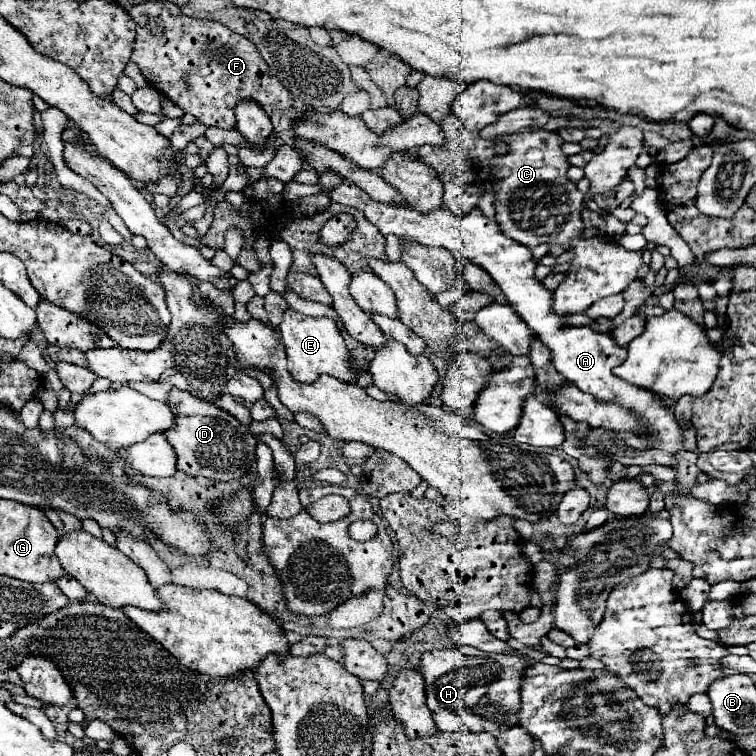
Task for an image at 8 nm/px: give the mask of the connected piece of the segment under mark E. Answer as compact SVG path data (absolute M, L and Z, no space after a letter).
M284 311L282 323L278 325L278 331L282 335L286 355L288 355L288 371L290 375L300 383L312 383L318 375L326 373L340 381L352 381L358 375L350 371L348 363L348 347L344 345L344 339L338 331L338 325L330 317L308 317L298 311Z

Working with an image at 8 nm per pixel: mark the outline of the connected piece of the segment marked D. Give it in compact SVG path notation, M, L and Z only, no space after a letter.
M172 387L168 393L168 405L174 413L174 427L164 431L164 437L178 455L178 469L190 477L206 477L212 481L230 481L244 475L254 459L256 439L252 433L228 411L204 401L190 391Z

